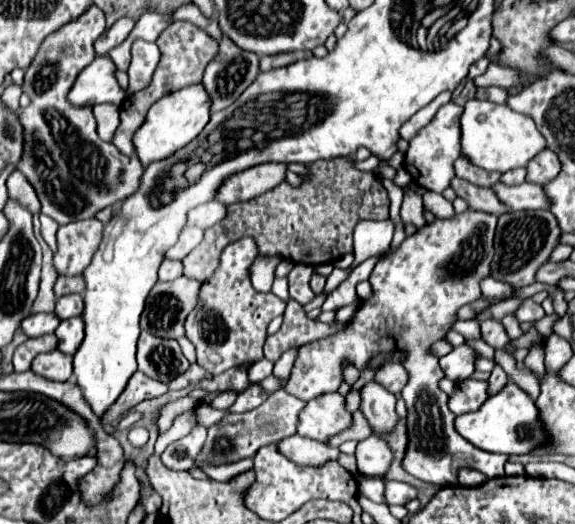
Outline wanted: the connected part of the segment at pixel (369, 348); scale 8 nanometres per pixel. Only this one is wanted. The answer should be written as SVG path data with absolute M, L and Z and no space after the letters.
M466 210L452 218L436 218L434 222L424 224L412 236L406 236L396 250L380 254L380 260L368 278L372 296L360 302L344 330L298 348L284 390L308 402L314 396L320 396L320 392L340 388L344 382L344 364L366 370L370 360L378 354L402 352L402 366L408 372L408 384L402 390L402 398L408 408L410 438L404 470L420 480L442 486L458 484L456 476L464 466L480 470L488 478L504 476L508 456L488 454L456 432L456 414L448 410L448 394L438 386L444 372L438 364L438 356L430 352L430 346L444 338L458 320L458 308L482 296L480 280L490 276L490 262L494 256L494 228L494 214Z

